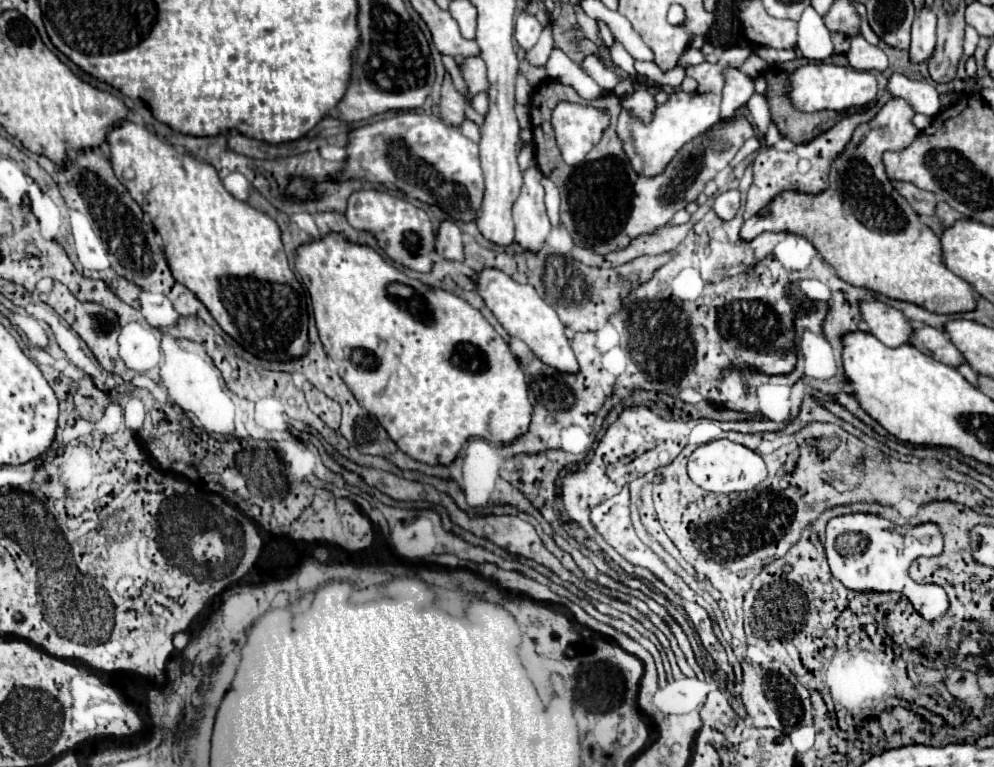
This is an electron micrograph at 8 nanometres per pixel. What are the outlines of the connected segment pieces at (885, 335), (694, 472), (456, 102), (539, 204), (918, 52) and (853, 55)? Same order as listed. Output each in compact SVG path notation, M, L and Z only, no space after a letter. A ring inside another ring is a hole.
M864 302L862 316L868 322L868 330L886 346L910 344L914 328L900 310L884 302Z
M714 440L708 444L702 444L694 450L694 454L688 458L688 476L692 482L708 492L716 494L730 494L730 492L746 492L754 490L758 484L762 484L768 476L764 460L748 450L746 446L734 444L730 440Z
M446 72L444 84L442 84L442 100L440 100L440 118L448 126L462 126L466 120L466 100L458 94L458 90L452 84L450 74Z
M534 166L524 174L524 186L514 202L514 226L516 242L536 254L544 248L546 238L550 236L550 220L544 208L544 188L540 184L542 172Z
M922 8L916 14L914 26L912 26L912 44L908 48L908 56L912 64L926 62L936 44L936 14L930 8Z
M862 36L852 38L850 48L846 52L846 58L854 70L864 70L864 68L874 68L878 72L884 72L888 68L888 58L886 54L878 48L868 44Z

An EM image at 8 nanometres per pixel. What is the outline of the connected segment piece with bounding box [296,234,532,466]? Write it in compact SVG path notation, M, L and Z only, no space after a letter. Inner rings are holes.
M328 234L320 240L312 240L304 246L300 246L298 252L296 252L296 272L300 274L304 286L310 292L314 318L316 318L316 326L318 326L318 332L320 332L320 340L322 340L328 356L340 366L338 368L340 378L350 388L356 402L360 406L364 406L380 422L380 426L384 426L384 430L396 442L396 446L404 454L408 454L412 460L418 460L418 462L430 464L430 466L436 466L436 464L448 466L456 460L458 452L462 450L462 444L472 436L484 438L484 440L488 440L496 446L504 446L504 444L512 444L516 438L520 438L528 432L528 426L530 426L530 420L532 420L532 404L528 400L528 384L524 380L524 372L522 372L516 356L512 354L508 342L488 324L488 320L482 316L482 312L476 310L474 306L470 306L466 300L450 294L446 290L430 288L430 286L424 286L418 280L408 278L396 266L386 264L386 260L376 250L372 250L368 246L352 244L346 238L342 238L340 234Z

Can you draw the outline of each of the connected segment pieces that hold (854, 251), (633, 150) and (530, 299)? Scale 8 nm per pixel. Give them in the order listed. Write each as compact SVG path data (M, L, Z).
M892 98L886 106L882 106L878 116L872 122L868 122L870 128L876 128L876 134L870 134L868 140L864 140L856 148L852 160L842 156L832 164L830 188L826 192L818 196L808 196L800 192L784 192L762 214L752 216L750 220L744 222L740 230L740 238L750 242L752 238L756 238L758 234L766 230L798 234L810 240L814 248L822 254L822 258L836 270L836 274L852 286L878 292L892 300L904 300L936 314L956 314L956 312L974 310L976 298L978 298L974 288L944 266L940 238L932 232L930 226L922 224L920 216L912 210L912 206L892 188L890 178L886 176L886 170L882 164L882 154L886 150L904 150L914 142L916 134L920 132L912 124L914 114L916 114L914 108L906 100Z
M745 47L732 48L724 52L722 60L718 64L702 62L698 66L686 66L686 76L692 76L698 82L698 90L694 94L674 92L666 104L660 104L654 112L654 120L650 124L642 124L634 118L630 118L626 112L620 114L616 134L622 140L624 152L630 158L632 170L636 174L654 178L656 174L662 174L668 162L680 152L680 148L690 142L692 138L708 132L716 122L720 122L720 100L722 100L722 88L724 88L724 68L739 68L744 60L751 54L751 50Z
M494 268L482 270L478 274L476 286L478 286L478 292L484 298L486 306L494 312L494 316L498 318L498 322L504 326L504 330L510 336L526 342L528 348L544 364L552 366L554 370L564 372L564 374L578 374L578 360L570 348L570 340L566 336L566 326L560 322L556 310L550 304L546 304L532 286L518 284L508 274L494 270Z

